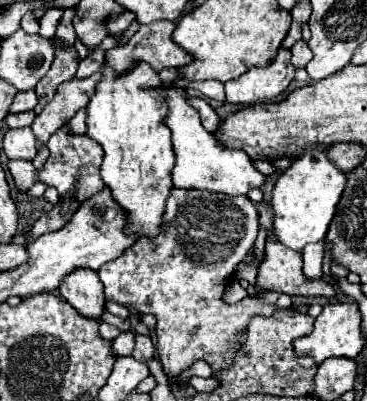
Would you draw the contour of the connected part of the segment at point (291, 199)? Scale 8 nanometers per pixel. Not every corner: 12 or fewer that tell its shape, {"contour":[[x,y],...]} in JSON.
{"contour":[[319,146],[273,188],[273,232],[301,252],[325,238],[345,174]]}

